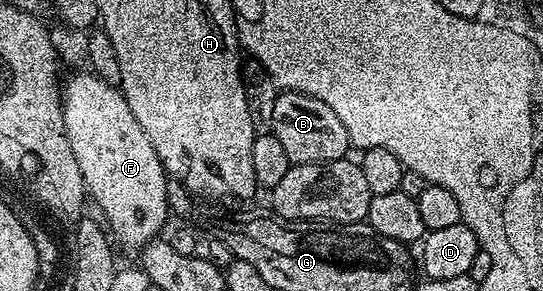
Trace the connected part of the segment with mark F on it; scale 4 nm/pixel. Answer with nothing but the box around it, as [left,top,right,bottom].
[61,72,169,248]

